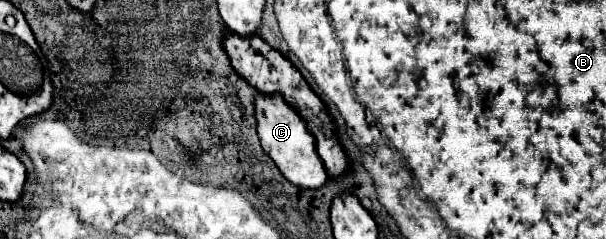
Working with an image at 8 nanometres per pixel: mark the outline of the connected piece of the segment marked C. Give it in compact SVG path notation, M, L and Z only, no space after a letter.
M257 94L255 96L255 120L257 120L257 134L265 154L277 164L281 174L299 188L321 188L327 180L327 172L323 160L317 154L315 140L307 134L307 126L303 126L301 118L283 102L279 94Z

